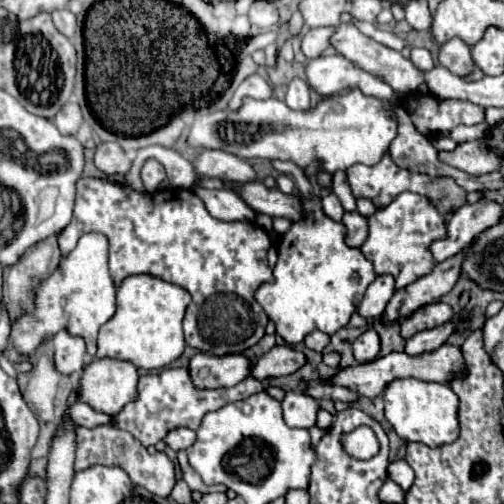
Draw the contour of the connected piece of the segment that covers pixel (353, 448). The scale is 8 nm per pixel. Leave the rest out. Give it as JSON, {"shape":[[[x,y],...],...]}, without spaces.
{"shape":[[[343,435],[343,449],[353,459],[371,459],[379,453],[379,441],[375,435]]]}

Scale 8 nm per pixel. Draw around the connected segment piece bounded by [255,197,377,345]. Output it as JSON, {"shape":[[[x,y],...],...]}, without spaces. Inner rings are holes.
{"shape":[[[303,199],[305,219],[291,223],[279,245],[279,261],[273,269],[275,281],[257,289],[255,299],[275,323],[277,333],[289,343],[297,345],[307,333],[319,329],[327,335],[343,329],[357,311],[365,289],[375,281],[373,263],[365,259],[359,249],[345,245],[345,227],[335,223],[321,209],[321,199]]]}

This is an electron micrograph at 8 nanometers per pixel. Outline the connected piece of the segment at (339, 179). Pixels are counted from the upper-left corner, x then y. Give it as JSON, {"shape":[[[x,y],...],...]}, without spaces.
{"shape":[[[343,171],[333,175],[333,193],[339,197],[345,211],[355,211],[355,197],[353,197],[349,185],[347,185],[347,179],[345,179]]]}

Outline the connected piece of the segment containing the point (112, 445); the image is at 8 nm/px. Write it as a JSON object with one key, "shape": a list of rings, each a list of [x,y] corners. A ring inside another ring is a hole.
{"shape":[[[103,425],[95,429],[77,427],[77,459],[75,459],[75,471],[83,471],[91,465],[117,465],[121,467],[135,485],[145,487],[147,491],[169,497],[175,487],[175,465],[165,453],[149,453],[129,431],[117,429],[113,425]],[[139,445],[139,447],[137,447]]]}

